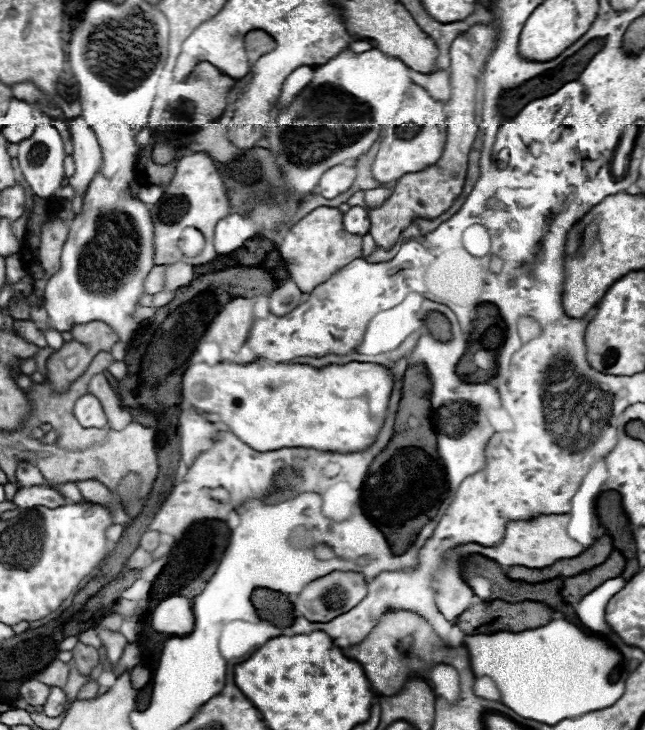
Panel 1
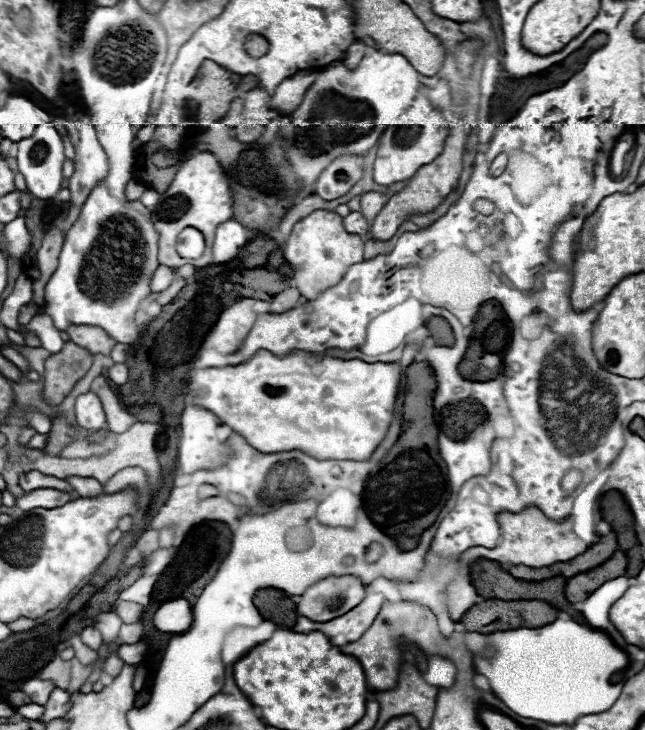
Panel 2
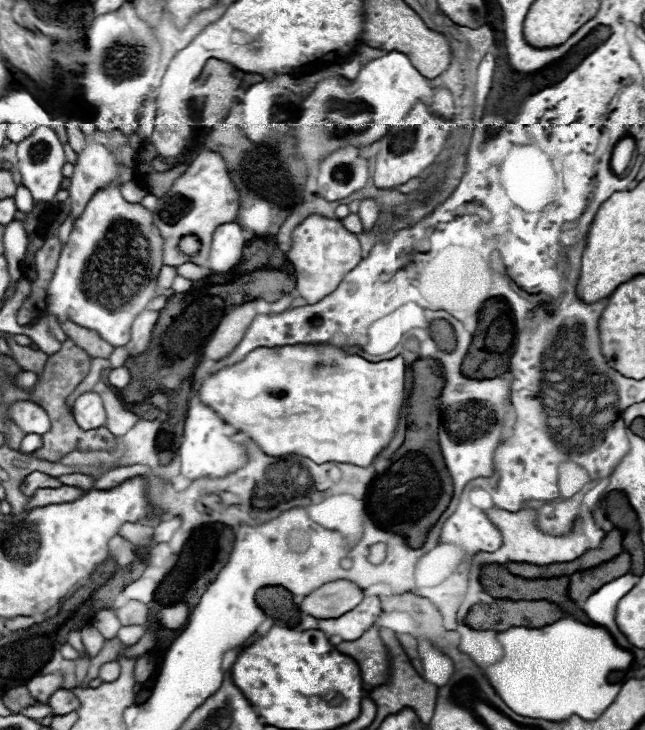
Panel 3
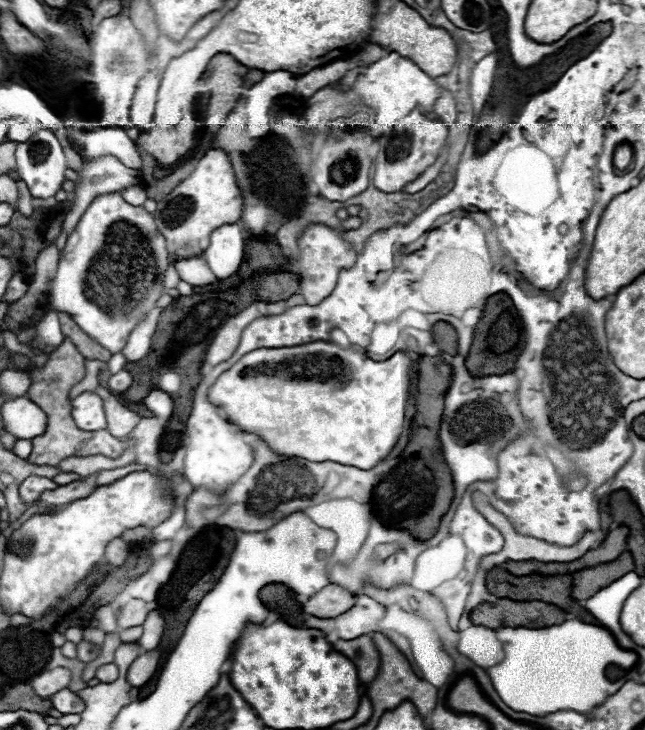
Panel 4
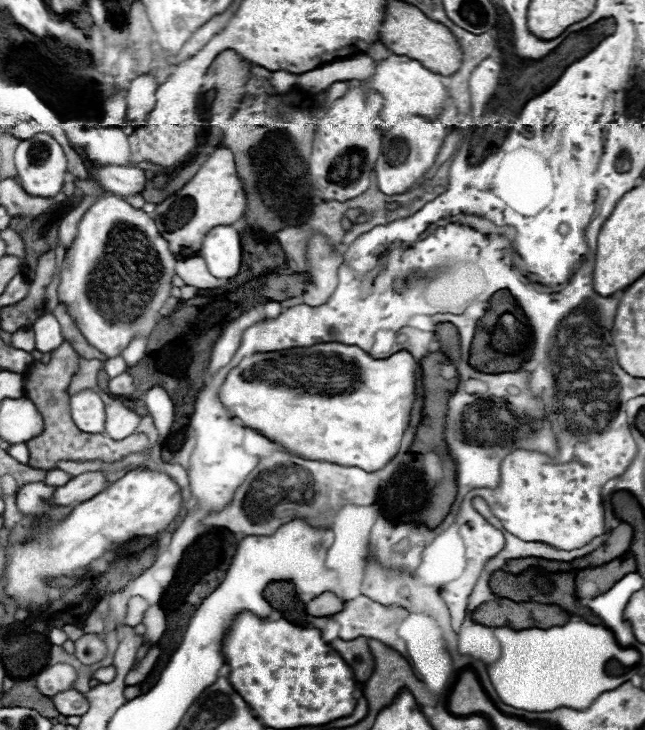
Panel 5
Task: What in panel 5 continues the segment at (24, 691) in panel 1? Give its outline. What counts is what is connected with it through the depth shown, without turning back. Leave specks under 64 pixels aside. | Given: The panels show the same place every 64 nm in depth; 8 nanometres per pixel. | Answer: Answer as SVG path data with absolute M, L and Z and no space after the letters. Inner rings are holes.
M56 664L38 674L36 688L44 696L54 696L58 692L72 688L74 680L76 680L76 670L70 664Z

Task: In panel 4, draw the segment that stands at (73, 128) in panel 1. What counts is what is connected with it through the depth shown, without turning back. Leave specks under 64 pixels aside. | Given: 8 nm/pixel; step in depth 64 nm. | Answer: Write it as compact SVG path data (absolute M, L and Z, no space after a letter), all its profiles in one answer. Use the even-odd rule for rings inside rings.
M82 156L82 160L82 170L78 172L78 180L72 192L72 208L62 224L68 234L76 228L78 220L98 194L120 192L132 184L138 184L140 180L140 170L126 168L114 156L100 156L94 160Z

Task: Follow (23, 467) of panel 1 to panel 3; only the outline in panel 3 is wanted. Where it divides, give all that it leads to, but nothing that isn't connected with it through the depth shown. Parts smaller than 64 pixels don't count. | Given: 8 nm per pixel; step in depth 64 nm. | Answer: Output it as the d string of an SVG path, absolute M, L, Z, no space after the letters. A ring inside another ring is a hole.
M32 472L24 478L24 482L20 484L20 490L26 494L26 496L32 496L38 488L60 488L62 482L58 478L50 478L42 472Z

